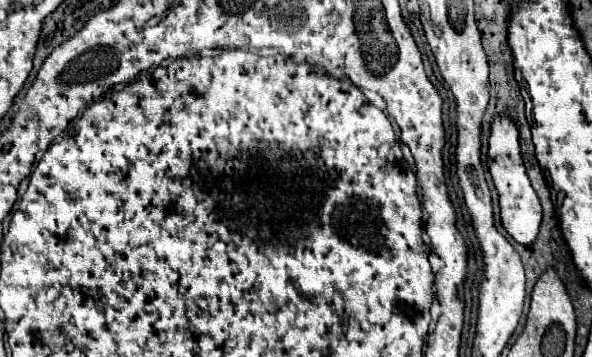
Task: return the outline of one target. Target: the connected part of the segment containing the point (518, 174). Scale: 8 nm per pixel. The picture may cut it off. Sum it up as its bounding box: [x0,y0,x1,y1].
[487,115,541,245]

